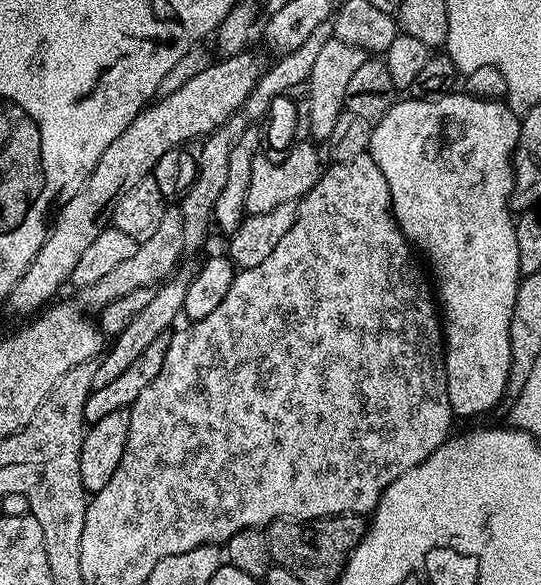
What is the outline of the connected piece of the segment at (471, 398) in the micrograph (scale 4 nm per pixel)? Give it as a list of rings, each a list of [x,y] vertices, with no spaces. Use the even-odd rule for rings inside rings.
[[[450,93],[450,94],[448,94],[448,95],[440,95],[440,97],[439,97],[439,98],[437,98],[437,99],[415,99],[415,98],[412,98],[412,97],[405,97],[405,100],[403,100],[403,101],[402,101],[402,103],[401,103],[401,100],[400,100],[400,101],[397,101],[397,102],[394,102],[394,105],[393,105],[393,107],[392,107],[392,109],[391,109],[391,110],[389,110],[389,112],[387,112],[387,114],[386,114],[386,115],[385,115],[385,116],[384,116],[384,117],[383,117],[383,118],[382,118],[382,119],[378,119],[378,120],[376,120],[376,122],[374,122],[374,123],[373,123],[373,124],[372,124],[372,127],[371,127],[371,130],[370,130],[370,132],[369,132],[369,150],[368,150],[368,152],[367,152],[367,154],[368,154],[368,155],[369,155],[369,156],[371,156],[371,157],[372,157],[372,158],[373,158],[373,160],[374,160],[374,161],[375,161],[375,165],[379,165],[379,173],[383,173],[383,177],[387,177],[387,189],[388,189],[388,190],[389,190],[389,196],[390,196],[390,197],[391,197],[391,206],[393,206],[393,216],[394,216],[394,217],[396,217],[396,218],[397,218],[397,224],[399,224],[399,225],[400,225],[400,226],[401,226],[401,231],[402,231],[402,233],[403,233],[403,234],[404,234],[404,235],[405,235],[405,238],[406,238],[406,239],[408,239],[408,240],[409,240],[409,242],[410,242],[410,244],[412,244],[412,246],[413,246],[413,247],[414,247],[414,248],[416,248],[416,250],[417,250],[417,251],[418,251],[418,252],[420,252],[420,254],[421,254],[421,251],[422,251],[422,253],[423,253],[423,254],[425,254],[425,255],[426,255],[426,257],[427,257],[427,258],[429,258],[429,267],[430,267],[430,268],[429,268],[429,267],[428,267],[428,270],[429,270],[429,271],[430,271],[430,272],[431,272],[431,275],[432,275],[432,271],[431,271],[431,270],[433,270],[433,275],[434,275],[434,277],[435,277],[435,278],[437,278],[437,287],[436,287],[436,283],[435,283],[435,295],[436,295],[436,298],[437,298],[437,299],[438,299],[438,300],[439,300],[439,307],[440,307],[440,311],[439,311],[439,315],[440,315],[440,318],[441,318],[441,319],[442,319],[442,320],[443,320],[443,346],[444,346],[444,349],[445,349],[445,376],[446,376],[446,377],[447,377],[447,397],[448,397],[448,398],[449,398],[449,400],[450,400],[450,401],[451,401],[451,409],[452,409],[452,410],[453,410],[453,414],[454,414],[454,416],[457,416],[457,417],[461,417],[461,415],[485,415],[485,414],[487,414],[487,413],[488,413],[488,411],[489,411],[489,410],[491,410],[491,409],[492,409],[492,407],[493,407],[493,406],[495,406],[495,405],[496,405],[496,403],[497,403],[497,402],[499,402],[499,401],[500,401],[500,399],[501,399],[501,398],[503,398],[503,397],[504,397],[504,398],[506,398],[506,395],[507,395],[507,388],[508,388],[508,386],[509,386],[509,370],[510,370],[510,369],[511,369],[511,313],[512,313],[512,312],[513,312],[513,310],[514,310],[514,309],[515,309],[515,293],[516,293],[516,292],[517,292],[517,290],[518,290],[518,289],[519,289],[519,285],[520,285],[520,284],[521,284],[521,276],[522,276],[522,274],[521,274],[521,270],[520,270],[520,269],[519,269],[519,244],[518,244],[518,243],[516,243],[516,242],[515,242],[515,215],[514,215],[514,212],[513,212],[513,211],[512,211],[512,210],[511,210],[511,208],[510,208],[510,205],[509,205],[509,195],[510,195],[510,194],[511,194],[511,193],[512,193],[512,191],[513,191],[513,151],[514,151],[514,149],[515,149],[515,148],[517,148],[517,142],[518,142],[518,141],[519,141],[519,129],[520,129],[520,128],[521,128],[521,121],[520,121],[520,118],[519,118],[519,115],[518,115],[518,112],[517,112],[517,111],[516,111],[516,110],[514,110],[514,108],[512,108],[512,107],[510,107],[510,106],[509,106],[509,104],[508,104],[508,102],[505,102],[505,101],[502,101],[502,100],[499,100],[499,99],[477,99],[477,98],[475,98],[475,97],[474,97],[474,96],[473,96],[473,95],[466,95],[466,94],[464,94],[464,93]]]

